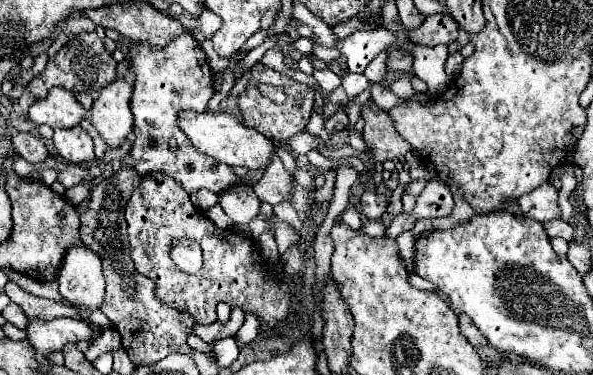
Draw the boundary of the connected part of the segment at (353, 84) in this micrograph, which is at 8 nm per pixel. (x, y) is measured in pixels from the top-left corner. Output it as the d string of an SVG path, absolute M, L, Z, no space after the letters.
M349 70L341 76L341 82L343 82L341 86L345 88L345 92L347 92L349 98L355 98L355 96L359 96L363 90L369 88L369 80L367 80L365 74L351 74Z

